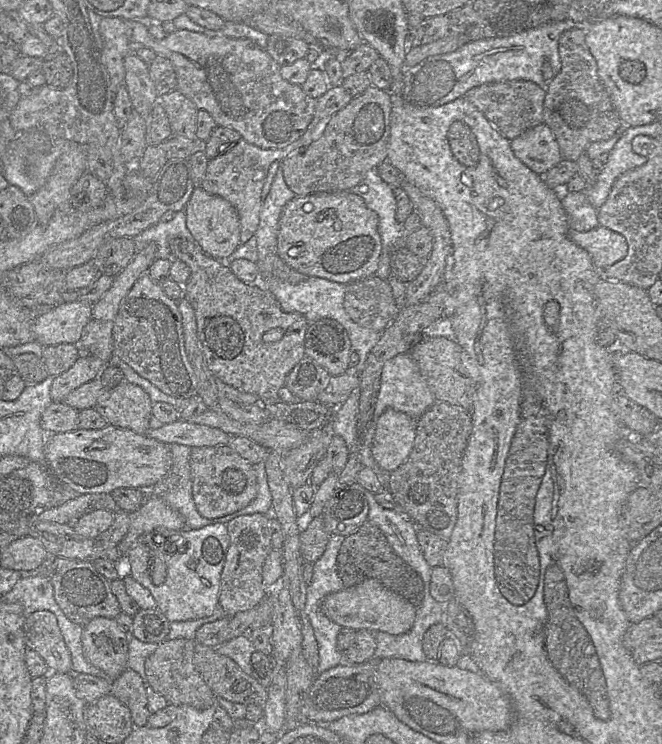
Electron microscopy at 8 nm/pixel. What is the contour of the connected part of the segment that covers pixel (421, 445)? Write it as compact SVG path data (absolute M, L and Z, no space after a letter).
M436 401L430 408L428 408L423 415L415 421L415 431L416 436L413 444L413 448L406 459L406 461L400 465L397 469L390 472L389 482L387 485L387 489L392 494L393 499L396 503L396 509L401 511L404 515L406 515L410 520L414 522L418 529L424 529L429 531L430 533L445 539L449 540L453 529L455 527L457 521L457 495L458 495L458 486L459 486L459 478L462 471L462 460L463 455L467 446L468 439L470 437L472 431L472 420L470 412L464 409L461 406L457 406L454 404L449 404L442 401Z

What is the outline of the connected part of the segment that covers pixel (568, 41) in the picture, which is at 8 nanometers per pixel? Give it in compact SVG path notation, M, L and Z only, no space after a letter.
M575 27L562 33L559 39L562 68L548 85L543 109L543 123L553 132L562 158L575 162L590 144L612 138L623 125L586 44L586 31Z

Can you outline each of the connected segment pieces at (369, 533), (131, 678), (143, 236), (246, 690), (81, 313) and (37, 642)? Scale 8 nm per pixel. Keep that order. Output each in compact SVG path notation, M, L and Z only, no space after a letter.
M368 520L356 532L344 538L337 555L337 572L344 588L356 586L366 579L376 579L384 587L402 596L416 608L420 606L424 598L424 583L420 575L393 551L383 532Z
M125 669L111 684L110 693L129 709L134 727L146 726L151 712L141 676L132 669Z
M184 211L176 212L174 218L168 222L158 222L145 229L133 239L137 251L145 248L149 243L157 245L156 259L173 259L170 241L173 238L181 237L192 242L199 251L203 251L200 244L195 240L186 225L186 214Z
M195 642L193 663L217 698L245 706L265 704L267 687L243 672L231 658L217 653L214 647Z
M60 303L39 315L33 324L35 341L42 345L77 345L92 316L93 303Z
M46 610L27 616L24 623L25 644L37 652L50 672L72 673L72 660L56 616Z

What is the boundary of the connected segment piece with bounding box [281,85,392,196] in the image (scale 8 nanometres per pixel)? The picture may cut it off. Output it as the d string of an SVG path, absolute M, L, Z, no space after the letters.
M373 85L354 97L326 124L321 137L282 160L284 179L296 196L349 191L372 168L387 161L392 95Z

